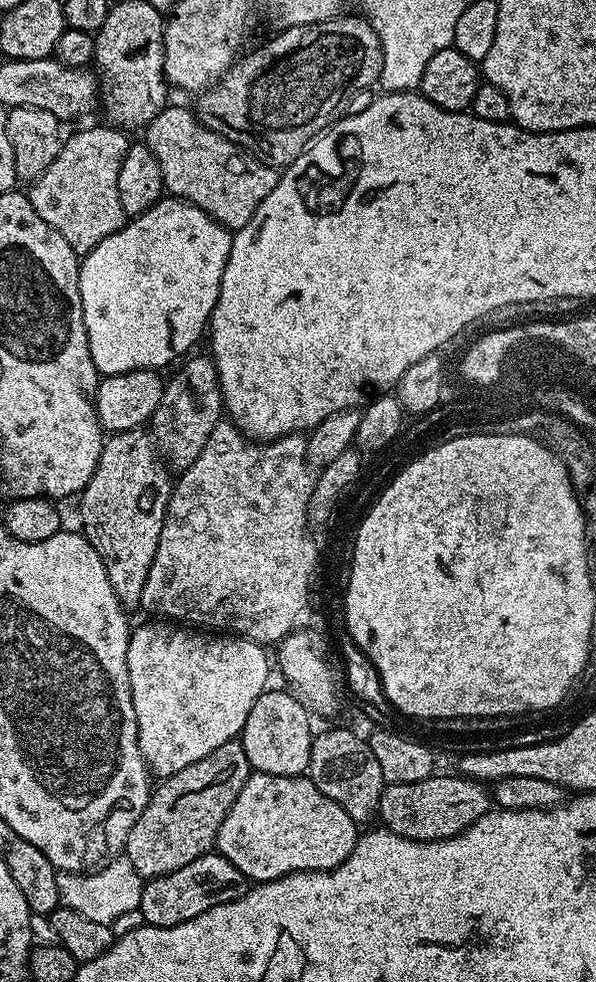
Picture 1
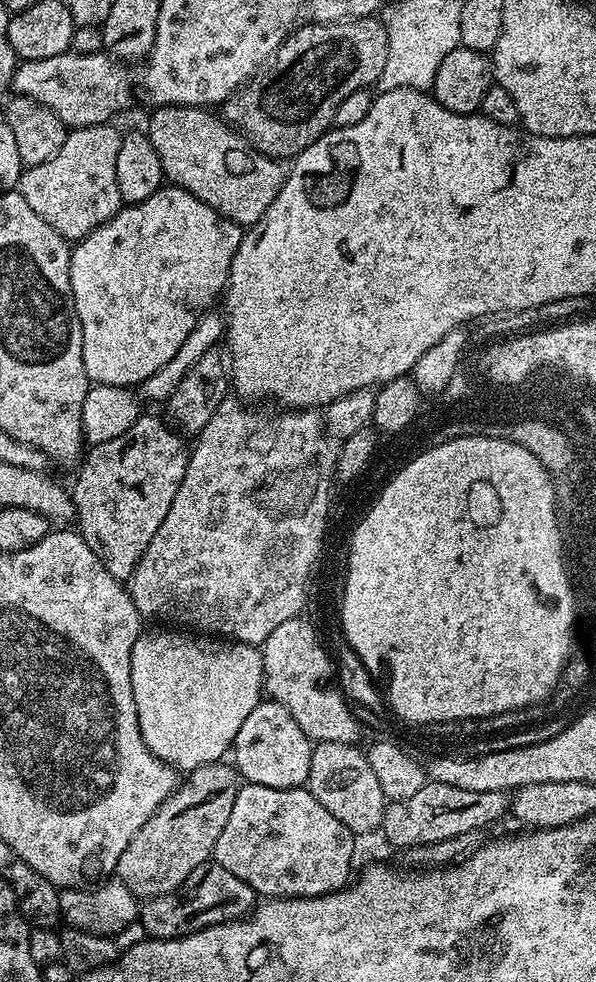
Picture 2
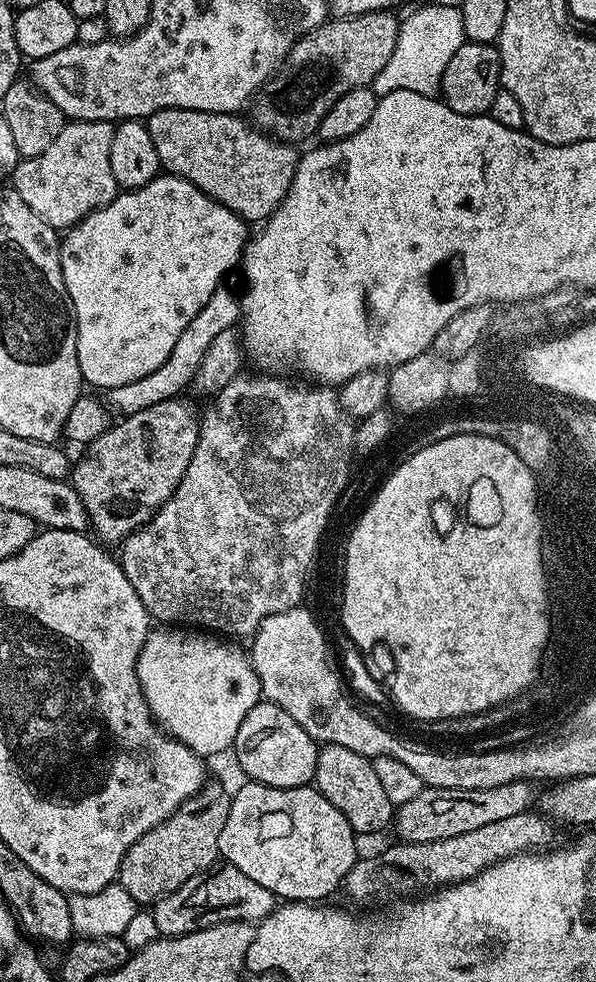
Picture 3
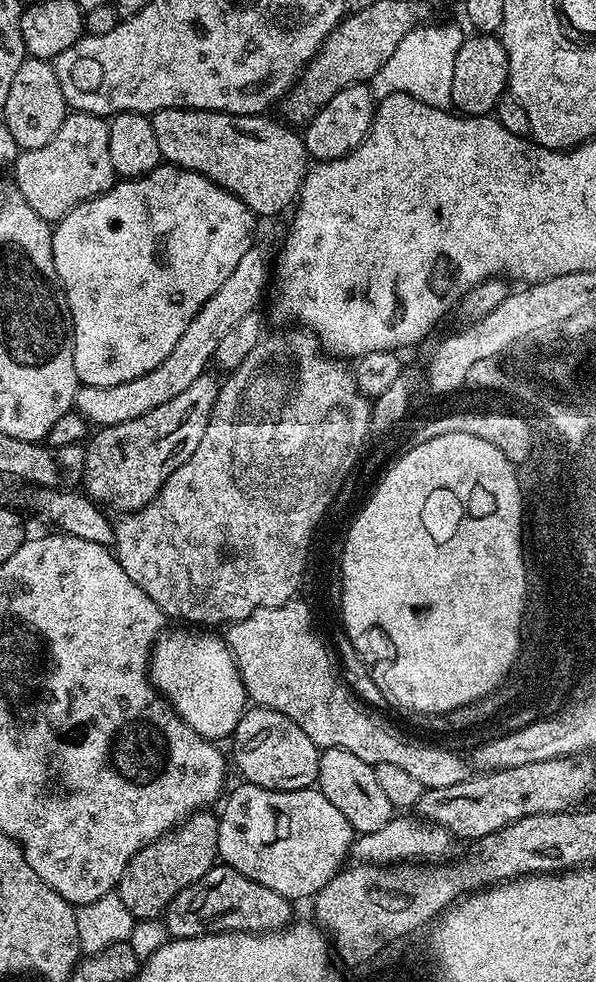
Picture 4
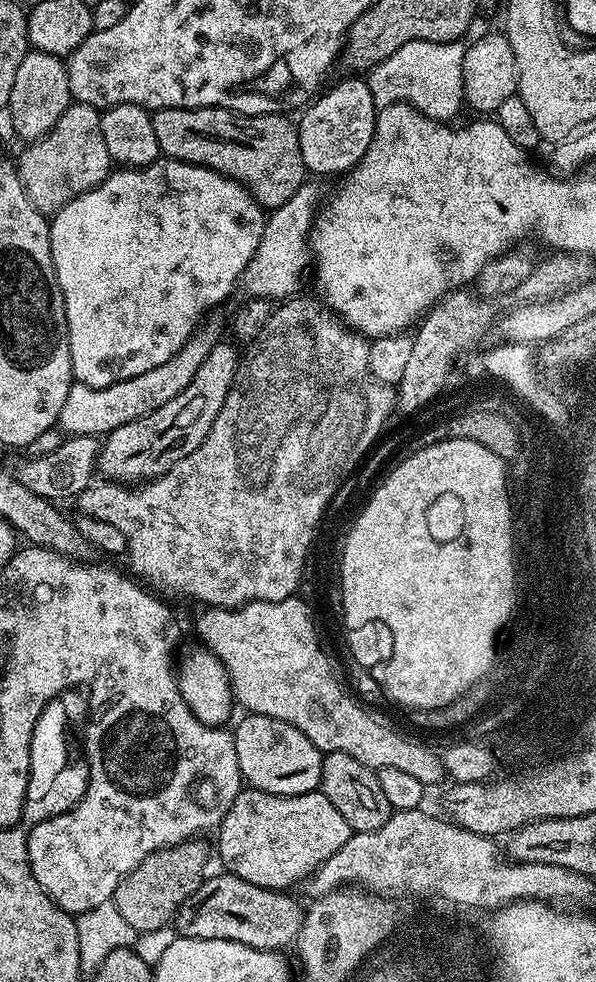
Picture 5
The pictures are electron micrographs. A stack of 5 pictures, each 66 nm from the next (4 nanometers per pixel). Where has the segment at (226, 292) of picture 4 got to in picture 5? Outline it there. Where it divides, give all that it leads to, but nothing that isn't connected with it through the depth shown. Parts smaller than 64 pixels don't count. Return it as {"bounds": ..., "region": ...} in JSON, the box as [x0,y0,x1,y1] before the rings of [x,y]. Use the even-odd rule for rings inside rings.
{"bounds":[58,182,322,438],"region":[[[306,182],[294,190],[294,195],[282,206],[271,209],[267,213],[262,230],[262,238],[258,242],[258,250],[240,275],[239,287],[244,288],[245,297],[257,296],[273,302],[283,302],[295,297],[304,280],[304,271],[310,268],[310,237],[312,222],[322,204],[320,188],[312,182]],[[212,318],[205,319],[200,327],[192,333],[192,337],[184,343],[182,350],[174,354],[162,366],[154,370],[146,370],[146,374],[138,374],[138,378],[126,378],[122,382],[114,382],[105,388],[95,388],[73,382],[70,394],[66,394],[66,403],[62,406],[62,414],[58,421],[61,432],[69,437],[95,436],[103,438],[108,433],[118,430],[118,426],[126,426],[126,422],[134,422],[154,410],[158,406],[166,406],[173,398],[178,398],[190,382],[194,382],[194,374],[202,370],[202,362],[210,358],[210,350],[221,343],[220,324]]]}

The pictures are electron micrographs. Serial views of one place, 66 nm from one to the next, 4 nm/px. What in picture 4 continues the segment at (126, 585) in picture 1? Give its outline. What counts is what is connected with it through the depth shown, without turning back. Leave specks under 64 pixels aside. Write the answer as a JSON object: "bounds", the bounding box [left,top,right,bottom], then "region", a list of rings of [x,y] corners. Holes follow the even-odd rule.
{"bounds":[83,374,219,514],"region":[[[205,374],[190,385],[190,390],[182,390],[182,394],[170,398],[170,402],[162,402],[162,406],[150,410],[150,414],[109,428],[101,427],[97,431],[100,433],[96,437],[93,435],[86,444],[83,491],[97,505],[113,504],[120,514],[137,512],[147,506],[159,494],[166,478],[198,450],[198,442],[202,442],[202,434],[206,434],[206,422],[219,393],[218,380],[212,374]]]}

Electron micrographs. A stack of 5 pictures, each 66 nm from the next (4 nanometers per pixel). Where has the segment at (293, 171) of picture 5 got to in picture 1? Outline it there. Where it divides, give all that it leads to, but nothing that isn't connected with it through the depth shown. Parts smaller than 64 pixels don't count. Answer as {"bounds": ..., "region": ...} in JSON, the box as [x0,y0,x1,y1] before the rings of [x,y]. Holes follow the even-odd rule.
{"bounds":[142,106,277,229],"region":[[[166,106],[142,132],[143,143],[162,166],[165,189],[175,199],[198,206],[226,229],[246,226],[246,222],[254,218],[254,210],[262,206],[262,198],[274,190],[277,169],[263,164],[234,142],[214,134],[191,107],[172,107]]]}

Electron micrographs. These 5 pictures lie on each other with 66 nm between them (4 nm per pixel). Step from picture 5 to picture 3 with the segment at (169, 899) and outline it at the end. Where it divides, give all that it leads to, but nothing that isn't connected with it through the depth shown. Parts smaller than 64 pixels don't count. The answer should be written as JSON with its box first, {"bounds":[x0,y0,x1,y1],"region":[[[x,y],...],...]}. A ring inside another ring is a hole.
{"bounds":[118,783,232,906],"region":[[[205,783],[182,806],[175,808],[164,821],[154,826],[138,842],[126,850],[120,863],[118,883],[134,898],[137,906],[151,906],[166,894],[178,890],[194,874],[205,872],[217,863],[220,856],[218,838],[222,838],[222,826],[226,826],[226,814],[230,814],[232,792],[220,784]]]}

